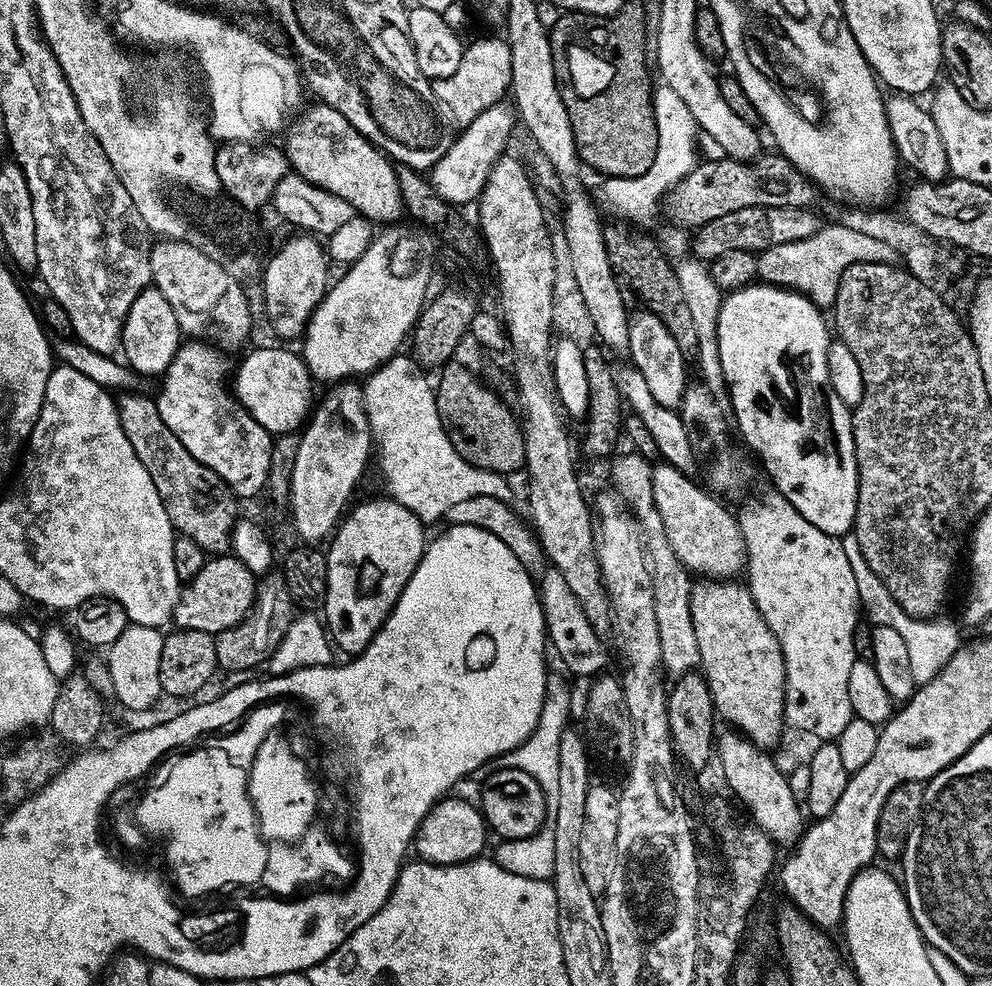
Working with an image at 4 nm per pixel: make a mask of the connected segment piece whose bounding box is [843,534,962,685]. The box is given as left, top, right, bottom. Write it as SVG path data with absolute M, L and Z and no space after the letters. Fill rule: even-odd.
M845 535L843 542L846 559L850 561L850 567L854 570L854 583L858 585L858 598L863 615L865 617L868 615L875 627L895 630L898 638L902 638L907 652L910 653L910 674L916 679L917 685L932 680L961 648L962 639L960 640L959 634L944 621L944 618L920 619L911 617L906 610L902 610L902 606L894 602L890 590L886 590L882 578L878 578L878 574L870 570L866 557L862 554L861 547L858 546L856 535Z

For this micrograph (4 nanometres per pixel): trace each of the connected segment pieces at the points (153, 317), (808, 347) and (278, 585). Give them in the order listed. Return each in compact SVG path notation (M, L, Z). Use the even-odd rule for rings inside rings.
M149 286L138 294L138 298L134 298L134 306L130 306L130 314L126 314L120 342L125 356L123 359L141 377L159 377L170 366L176 351L180 349L182 333L174 306L166 302L166 294L162 294L162 290Z
M753 282L747 287L736 291L729 291L723 297L723 304L717 318L717 344L720 351L722 372L725 374L725 382L730 389L732 404L736 407L736 424L740 427L740 436L756 451L758 459L764 463L768 476L773 480L775 491L792 503L794 510L806 518L818 530L837 538L853 531L856 523L856 491L858 490L858 478L856 477L856 447L852 437L852 413L850 408L843 404L834 392L830 382L830 370L827 369L827 352L830 345L830 324L824 321L825 313L816 305L808 301L807 296L797 294L791 290L773 288L763 282Z
M273 570L259 581L252 611L238 626L215 633L216 663L228 672L248 672L269 659L294 619L294 605L287 590L287 582L279 571Z

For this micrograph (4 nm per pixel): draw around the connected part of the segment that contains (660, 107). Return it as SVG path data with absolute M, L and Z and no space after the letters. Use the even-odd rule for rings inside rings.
M660 86L652 94L652 113L658 126L658 154L654 158L654 166L649 175L637 179L631 184L627 180L608 178L600 188L599 203L608 208L617 208L619 215L648 216L655 206L656 200L663 201L673 184L677 184L684 175L695 168L698 163L698 127L686 103L682 102L674 90ZM633 187L633 188L632 188ZM633 192L633 196L632 196ZM632 200L632 204L631 204Z

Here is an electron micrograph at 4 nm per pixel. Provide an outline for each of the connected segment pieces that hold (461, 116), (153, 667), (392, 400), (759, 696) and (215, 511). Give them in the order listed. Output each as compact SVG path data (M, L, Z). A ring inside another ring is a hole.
M503 37L482 38L465 47L456 72L446 79L433 83L437 101L452 111L460 126L474 122L482 110L501 103L509 95L512 74L511 48Z
M129 623L123 632L118 636L117 640L113 642L109 647L107 647L106 654L104 661L107 665L108 669L110 670L110 678L112 682L112 691L113 697L117 697L119 702L128 710L132 710L134 712L140 712L142 710L148 709L150 706L154 705L156 700L159 698L161 699L161 696L163 695L163 692L161 690L161 654L162 654L162 646L164 645L164 637L163 631L158 628L154 627L148 627L148 626L142 626L141 624L134 624Z
M404 355L393 356L371 373L363 385L374 452L384 463L391 499L406 506L421 522L443 521L452 506L479 495L511 501L512 488L507 475L475 468L454 450L436 405L435 387L416 373L417 361Z
M704 578L692 585L690 614L698 638L698 668L708 681L716 716L723 717L748 743L769 746L781 743L786 728L784 655L758 610L751 588L736 583L735 579Z
M140 390L125 391L118 400L122 430L126 430L126 438L130 438L130 446L134 446L134 454L138 454L138 462L142 462L142 466L146 466L146 470L150 470L150 478L154 478L154 487L158 489L158 494L164 500L166 514L170 514L170 522L177 533L190 537L205 553L225 555L231 549L232 529L238 521L236 493L229 488L223 478L214 474L214 470L210 470L210 466L198 462L198 458L194 458L194 454L190 454L190 450L186 450L186 446L182 446L182 442L172 433L170 426L166 426L166 422L162 422L162 414L158 414L155 399L151 395L143 396L141 392ZM158 440L162 440L164 444L166 444L166 440L174 442L178 446L178 448L174 448L174 452L178 452L178 454L176 456L166 454L166 448L164 448L164 454L160 454Z

